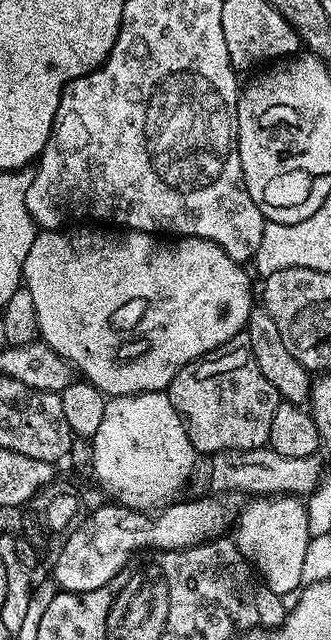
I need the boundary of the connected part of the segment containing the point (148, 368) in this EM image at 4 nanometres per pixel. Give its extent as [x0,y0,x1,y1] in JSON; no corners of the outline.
[22,227,254,398]

